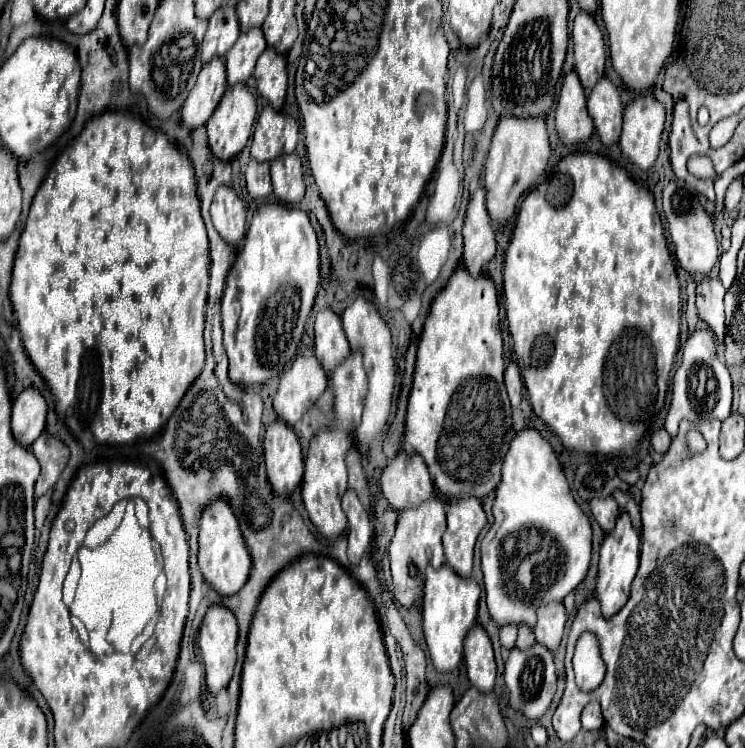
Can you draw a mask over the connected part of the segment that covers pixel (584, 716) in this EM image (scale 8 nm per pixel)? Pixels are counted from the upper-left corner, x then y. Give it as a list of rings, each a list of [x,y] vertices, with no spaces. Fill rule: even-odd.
[[[590,702],[581,713],[581,724],[585,730],[598,730],[603,725],[603,716],[598,702]]]

